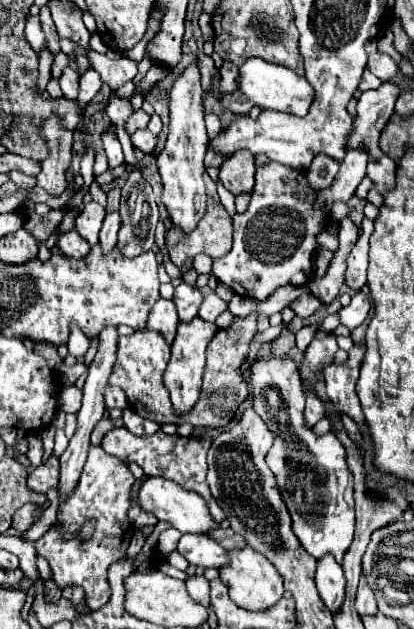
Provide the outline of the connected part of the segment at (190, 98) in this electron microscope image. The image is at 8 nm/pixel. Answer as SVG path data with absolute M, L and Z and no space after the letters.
M196 60L176 78L170 90L170 124L164 150L158 154L156 164L162 176L164 194L162 202L170 212L170 220L180 226L184 232L194 230L196 222L204 216L206 210L206 192L204 192L204 156L208 150L208 132L204 124L204 90L200 84L200 70Z

